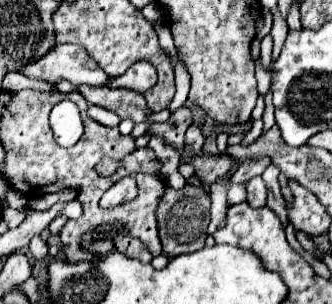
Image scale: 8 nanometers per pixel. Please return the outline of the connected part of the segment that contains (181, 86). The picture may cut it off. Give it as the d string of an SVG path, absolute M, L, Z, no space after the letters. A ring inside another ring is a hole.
M178 62L178 66L176 66L176 96L174 96L172 104L170 104L170 108L178 110L186 102L188 90L190 90L190 76L188 76L186 68L182 66L182 62Z

